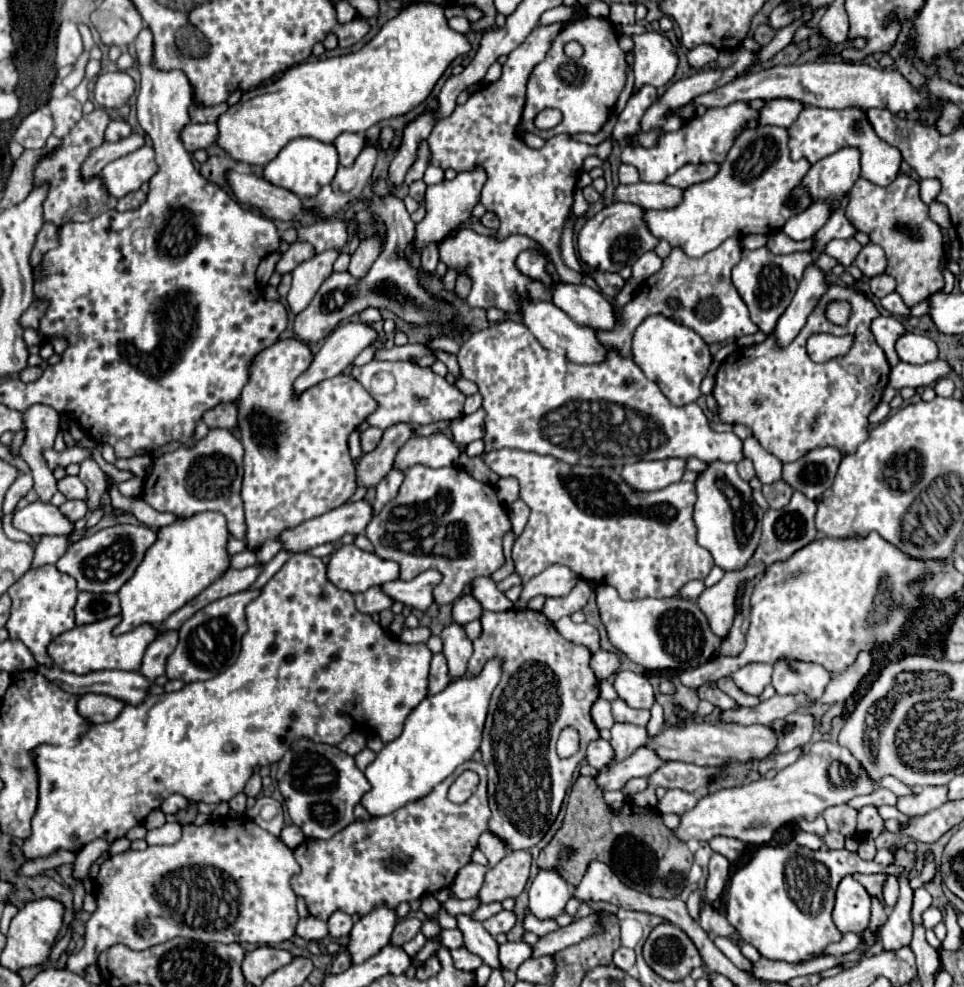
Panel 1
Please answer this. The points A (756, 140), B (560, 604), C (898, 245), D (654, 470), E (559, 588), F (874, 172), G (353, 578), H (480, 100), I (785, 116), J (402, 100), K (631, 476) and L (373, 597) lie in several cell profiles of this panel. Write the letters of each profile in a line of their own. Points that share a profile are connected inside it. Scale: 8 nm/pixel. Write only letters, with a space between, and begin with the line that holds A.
A
B
C
D K
E
F
G
H
I
J
L

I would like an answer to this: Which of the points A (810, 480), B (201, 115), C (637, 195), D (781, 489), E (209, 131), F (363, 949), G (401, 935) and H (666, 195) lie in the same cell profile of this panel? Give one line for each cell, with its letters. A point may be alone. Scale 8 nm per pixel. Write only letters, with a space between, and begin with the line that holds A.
A
B
C H
D
E
F
G

